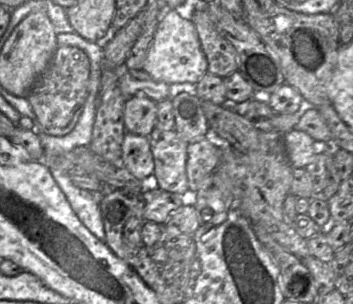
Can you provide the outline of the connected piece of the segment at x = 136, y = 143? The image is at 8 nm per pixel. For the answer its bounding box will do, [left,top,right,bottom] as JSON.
[122,133,154,181]

